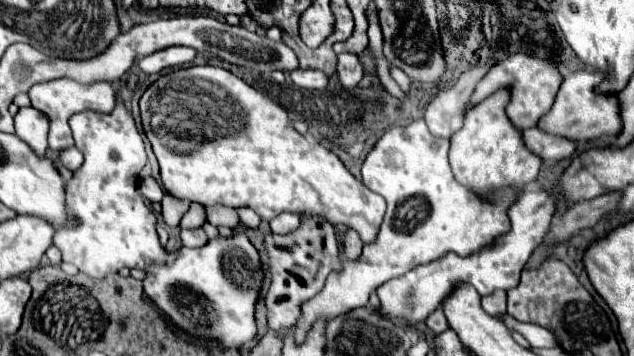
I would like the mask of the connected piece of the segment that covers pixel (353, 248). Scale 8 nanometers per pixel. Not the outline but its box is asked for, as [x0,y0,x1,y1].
[344,227,364,259]

